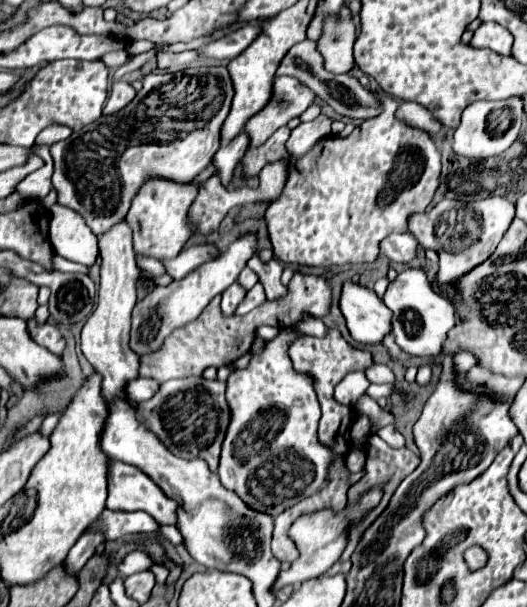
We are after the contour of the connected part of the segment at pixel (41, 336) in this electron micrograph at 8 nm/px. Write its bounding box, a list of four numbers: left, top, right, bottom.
[29,319,65,355]

